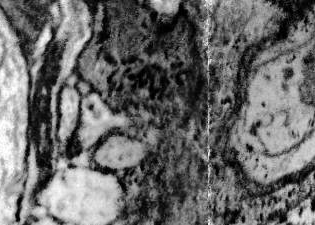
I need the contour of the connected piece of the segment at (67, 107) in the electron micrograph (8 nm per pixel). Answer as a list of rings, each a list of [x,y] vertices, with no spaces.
[[[68,82],[62,86],[60,102],[58,102],[58,140],[62,144],[68,144],[68,140],[76,130],[78,110],[80,110],[80,94],[76,86]]]

